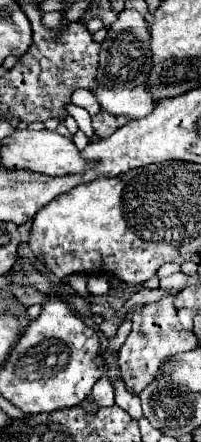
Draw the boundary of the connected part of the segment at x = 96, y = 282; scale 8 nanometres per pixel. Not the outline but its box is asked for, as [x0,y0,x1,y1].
[87,276,109,296]

